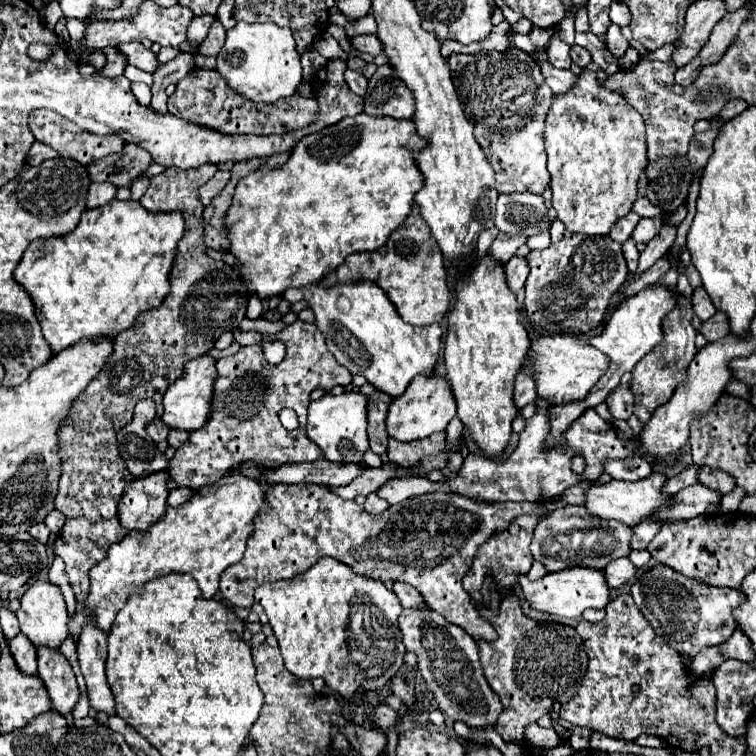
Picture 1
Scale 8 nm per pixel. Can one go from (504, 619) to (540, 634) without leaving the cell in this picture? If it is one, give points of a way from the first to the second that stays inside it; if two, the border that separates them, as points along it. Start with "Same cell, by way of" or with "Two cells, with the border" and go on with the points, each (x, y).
Same cell, by way of (519, 641)

